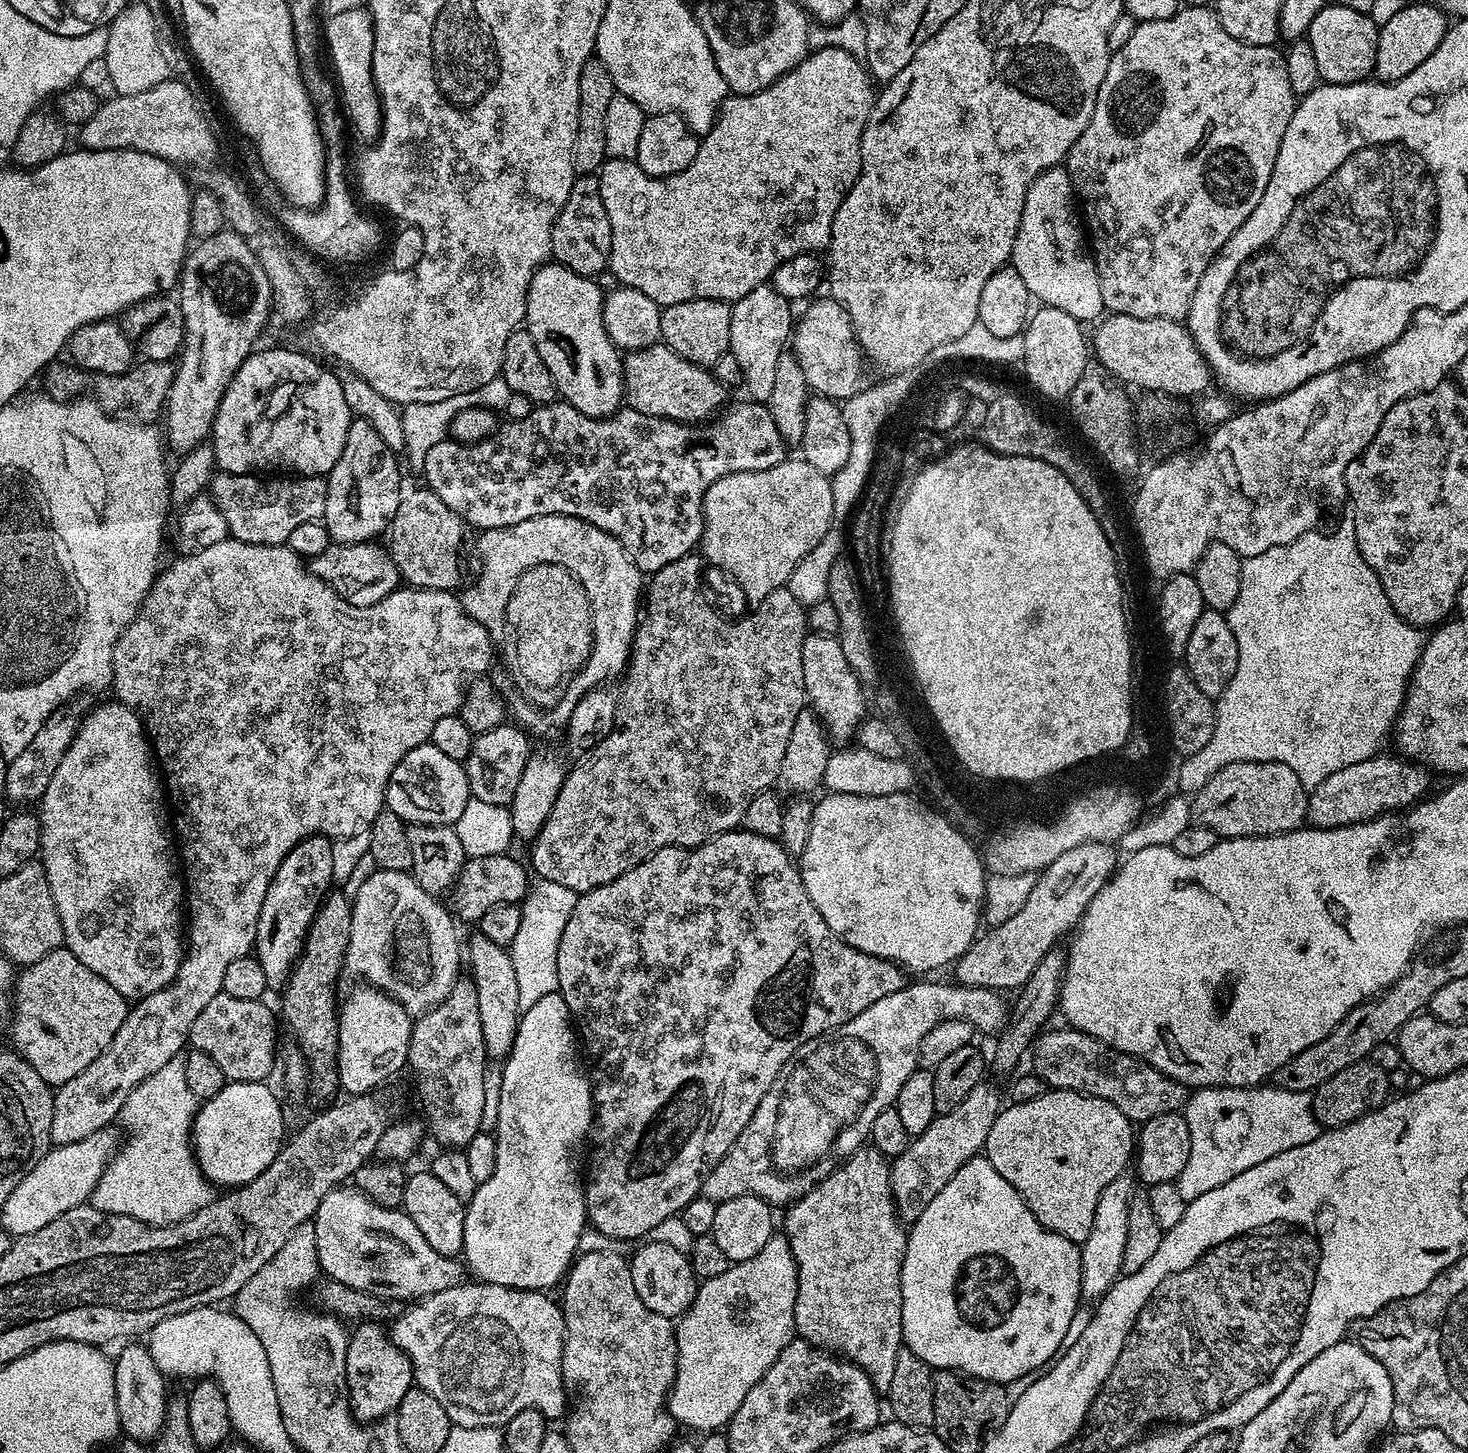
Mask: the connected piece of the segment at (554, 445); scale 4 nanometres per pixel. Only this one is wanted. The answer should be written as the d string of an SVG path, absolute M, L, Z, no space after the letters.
M751 398L745 399L745 401L745 404L729 403L719 413L718 418L703 426L680 424L676 420L642 414L627 406L621 407L618 412L613 412L611 416L597 418L582 414L578 410L574 410L574 406L563 402L542 404L533 407L531 409L533 412L529 416L522 417L521 420L512 420L509 424L501 423L492 435L474 444L463 444L451 438L438 442L426 454L425 468L422 471L423 483L450 510L460 515L465 523L476 530L505 528L539 516L573 516L584 520L590 526L598 526L601 534L615 541L620 551L627 554L628 559L634 562L634 566L640 569L641 573L651 574L662 570L662 566L667 566L669 562L674 562L674 558L689 555L699 545L700 535L704 529L704 495L706 490L710 490L710 486L714 486L714 482L718 482L718 478L726 478L726 474L770 470L770 466L778 466L778 462L786 459L784 439L778 434L778 426L774 426L774 418L770 414L767 403L757 402Z

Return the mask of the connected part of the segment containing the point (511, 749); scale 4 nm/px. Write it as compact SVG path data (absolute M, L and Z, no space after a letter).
M512 722L494 726L494 730L486 730L473 739L472 749L464 764L471 799L511 805L514 790L518 790L518 782L522 779L522 770L526 770L530 751L528 740L529 733Z

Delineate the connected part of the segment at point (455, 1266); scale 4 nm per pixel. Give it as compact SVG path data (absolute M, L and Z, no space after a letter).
M343 1184L332 1188L313 1216L316 1253L321 1271L331 1280L393 1302L417 1300L452 1289L466 1276L465 1265L455 1257L438 1254L410 1216L401 1209L382 1207L356 1187Z

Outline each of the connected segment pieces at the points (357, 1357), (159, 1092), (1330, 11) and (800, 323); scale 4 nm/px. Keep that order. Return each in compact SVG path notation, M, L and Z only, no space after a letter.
M360 1322L350 1332L348 1391L352 1411L361 1422L375 1422L395 1413L404 1395L414 1386L408 1355L380 1328L383 1327L376 1322Z
M180 1058L166 1062L162 1070L130 1090L118 1124L132 1133L125 1144L123 1141L119 1145L98 1186L94 1186L92 1207L149 1222L175 1222L206 1207L213 1199L214 1186L200 1169L192 1146L192 1123L197 1111L198 1101L186 1086L186 1070Z
M1330 2L1310 22L1306 41L1314 52L1318 74L1325 84L1358 84L1373 75L1380 37L1371 15Z
M831 298L815 300L807 305L809 308L801 316L799 313L790 337L790 348L802 366L802 374L806 374L809 389L827 400L843 402L864 391L866 357L856 342L852 323L844 307Z

